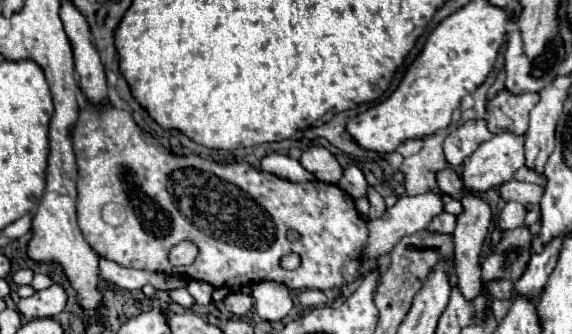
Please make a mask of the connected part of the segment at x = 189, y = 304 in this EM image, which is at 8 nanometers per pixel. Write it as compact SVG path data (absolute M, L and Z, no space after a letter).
M181 286L181 288L177 288L177 290L167 290L167 294L169 294L169 298L171 298L173 302L177 302L177 304L183 306L183 308L193 308L193 306L195 306L193 296L189 294L189 290L187 290L185 286Z

